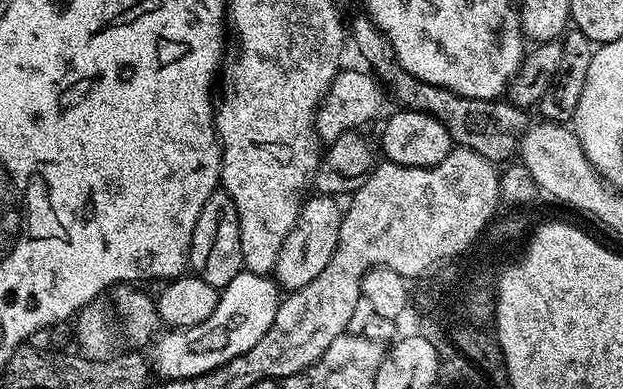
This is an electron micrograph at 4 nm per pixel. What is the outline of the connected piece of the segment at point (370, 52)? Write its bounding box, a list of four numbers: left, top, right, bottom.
[350,16,530,164]

